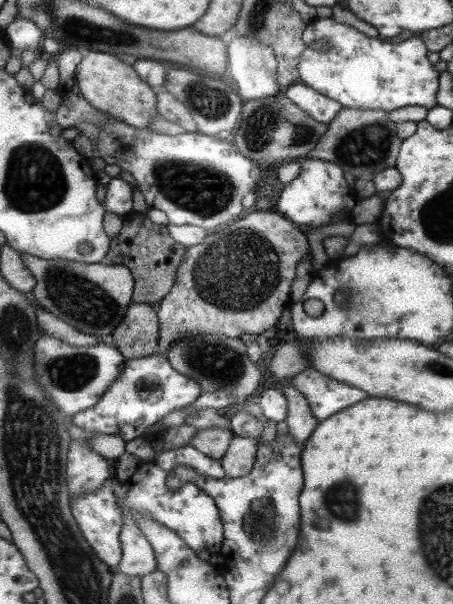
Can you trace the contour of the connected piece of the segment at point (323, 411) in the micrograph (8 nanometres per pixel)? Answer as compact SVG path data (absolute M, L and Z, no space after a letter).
M306 367L302 372L290 378L292 386L302 392L318 420L326 420L338 410L344 410L364 398L368 398L363 389L354 388L354 385L342 384L340 380L332 380L324 376L316 368Z

